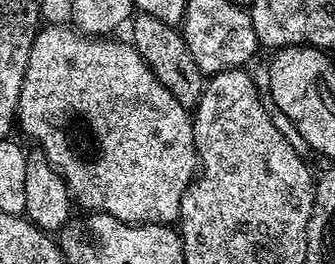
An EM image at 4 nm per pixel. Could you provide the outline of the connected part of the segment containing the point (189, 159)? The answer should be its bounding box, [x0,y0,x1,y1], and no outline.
[17,25,199,225]

